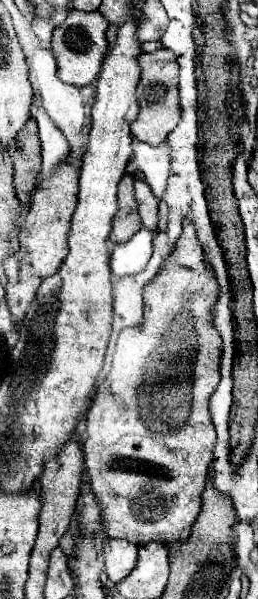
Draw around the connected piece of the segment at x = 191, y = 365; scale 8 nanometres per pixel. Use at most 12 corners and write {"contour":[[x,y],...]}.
{"contour":[[193,220],[85,416],[105,534],[199,516],[221,380]]}

